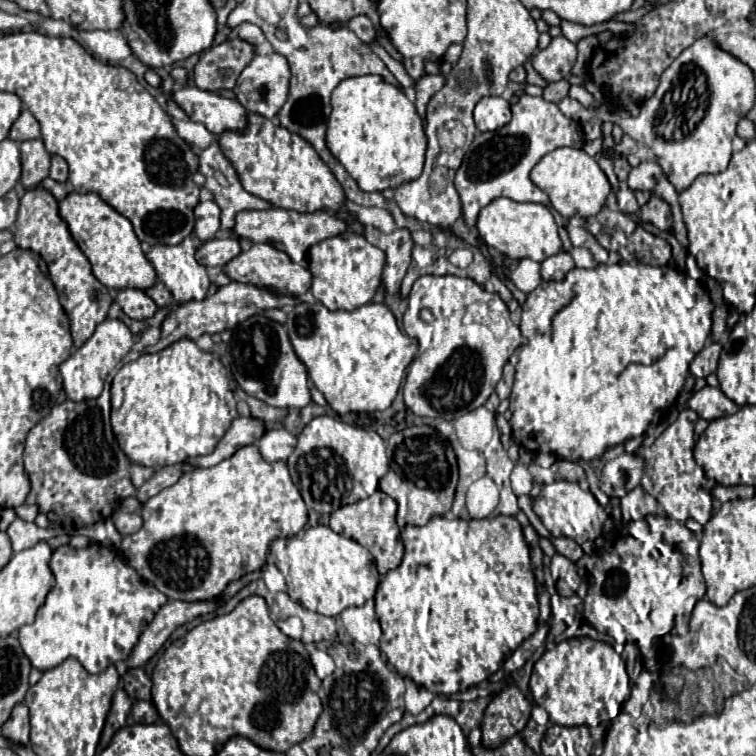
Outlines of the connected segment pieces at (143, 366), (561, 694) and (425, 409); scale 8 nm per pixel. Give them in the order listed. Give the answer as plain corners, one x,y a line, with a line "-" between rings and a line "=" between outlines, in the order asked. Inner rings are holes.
187,338
161,350
159,362
155,362
155,354
143,354
137,360
127,362
115,374
111,384
113,434
125,456
141,466
161,468
169,464
179,464
187,458
211,454
237,416
237,402
233,398
233,392
229,390
227,372
221,360
211,352
199,350
195,342
=
569,638
547,650
533,666
529,680
533,700
547,710
549,720
559,726
595,728
603,720
616,718
613,702
619,706
629,698
629,676
623,658
607,644
593,638
=
421,276
415,280
413,290
409,294
409,308
403,316
403,328
409,336
419,340
419,354
411,362
403,386
403,398
405,406
417,414
417,416
431,416
431,418
443,418
453,420
461,414
475,410
477,406
483,406
487,398
493,394
495,384
501,378
501,370
515,348
519,348
525,340
519,332
519,326
509,326
509,334
495,342
485,346
469,346
465,340
465,330
461,324
461,318
465,314
467,304
475,300
483,300
485,304
493,298
493,310
509,314
507,306
497,294
489,294
479,284
475,284
471,278
459,278
459,276
-
423,308
429,308
435,316
431,324
423,322
419,318
419,312

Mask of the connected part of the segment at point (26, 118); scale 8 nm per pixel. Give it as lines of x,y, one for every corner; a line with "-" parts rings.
23,108
19,118
13,122
11,126
11,132
9,132
9,138
15,140
15,142
23,142
23,140
33,140
33,138
39,138
41,136
41,128
39,128
39,122
35,120
35,116

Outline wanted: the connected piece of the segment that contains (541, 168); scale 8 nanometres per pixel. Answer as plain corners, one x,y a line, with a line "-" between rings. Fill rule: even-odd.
561,146
545,154
531,170
531,180
537,188
547,192
553,208
565,218
591,218
595,216
611,190
611,184
599,164
581,148

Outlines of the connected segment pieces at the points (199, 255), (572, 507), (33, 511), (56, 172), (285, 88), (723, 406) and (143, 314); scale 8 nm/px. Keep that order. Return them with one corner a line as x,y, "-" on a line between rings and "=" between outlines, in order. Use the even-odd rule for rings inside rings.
227,236
227,238
215,238
215,240
203,242
201,248
197,248
195,258
205,268
209,268
209,266
223,268
229,260
233,260
235,256
239,256
239,252
241,252
239,240
=
557,480
553,484
543,486
539,496
533,500
533,510
553,536
557,538
567,536
577,544
583,544
587,540
595,540
597,536
601,536
603,524
607,520
607,512
595,500
595,496
589,490
583,490
577,482
567,482
567,480
=
21,504
21,506
15,508
15,512
17,512
19,518
23,518
23,520
27,520
27,522
33,522
35,516
39,514
37,506
33,506
33,504
=
61,156
51,158
51,170
49,176
57,182
67,182
67,162
=
273,52
273,54
267,54
267,56
259,56
255,54
255,58
247,64
247,68
241,72
239,80
237,80
237,86
235,86
235,96
237,100
241,102
241,106
247,110
247,112
257,112
265,118
273,118
281,106
285,104
287,100
287,92
289,92
289,78
291,78
291,72
289,72
289,64
287,60
=
705,386
703,390
695,392
691,396
691,400
687,402
687,406
691,410
695,410
701,418
705,420
715,420
719,416
715,416
715,408
719,410
721,416
725,414
733,414
739,410
739,406
735,402
731,402
723,392
721,388
713,388
713,386
=
119,290
117,304
133,320
147,320
157,312
157,304
143,290

